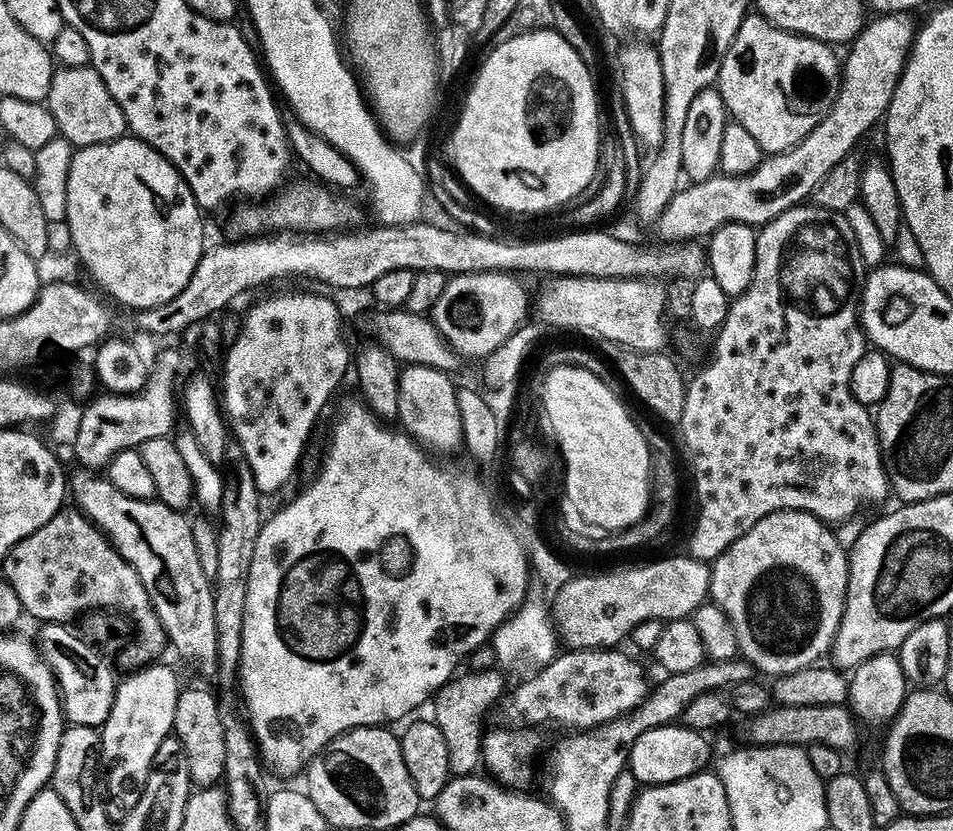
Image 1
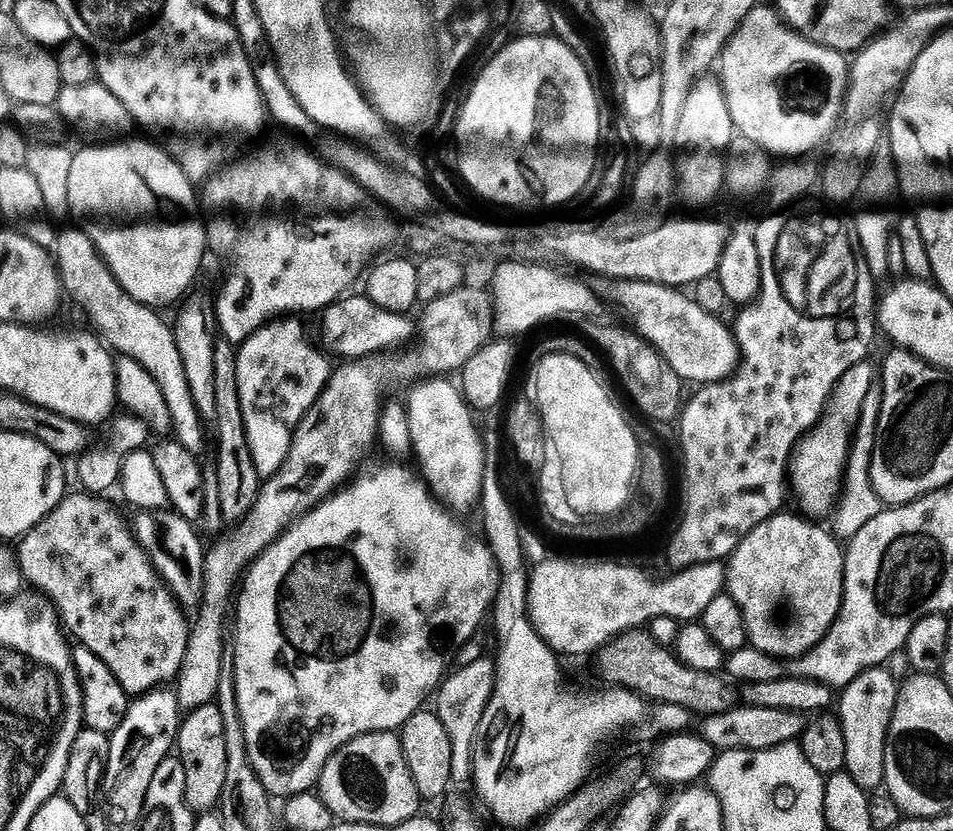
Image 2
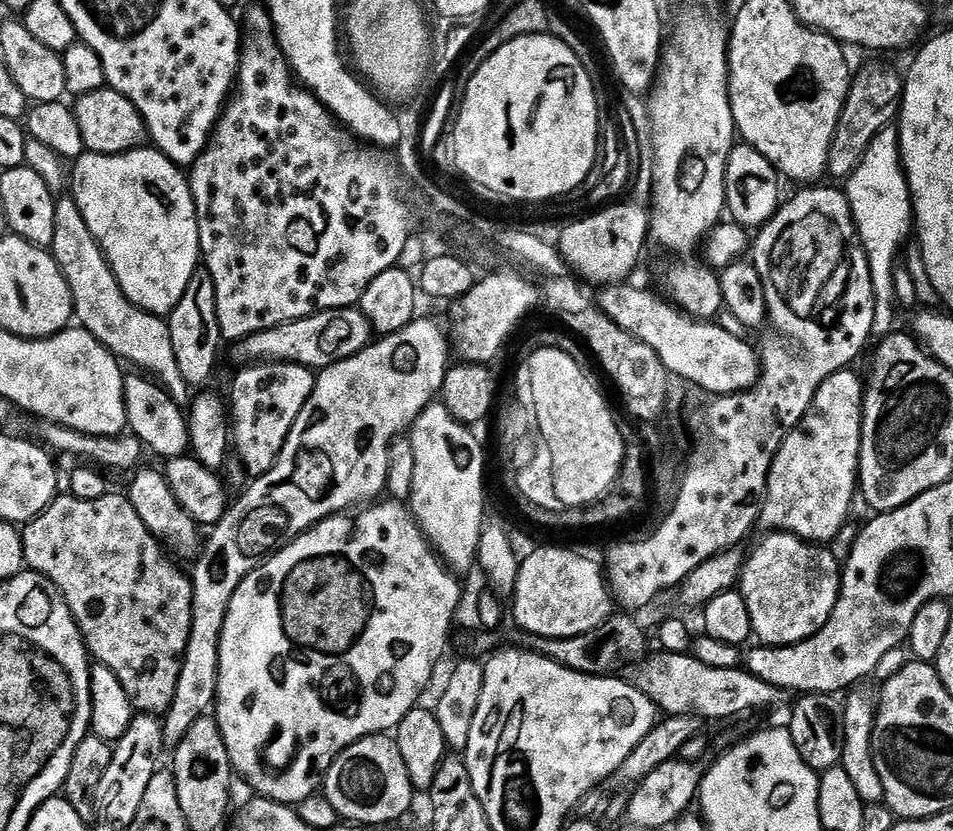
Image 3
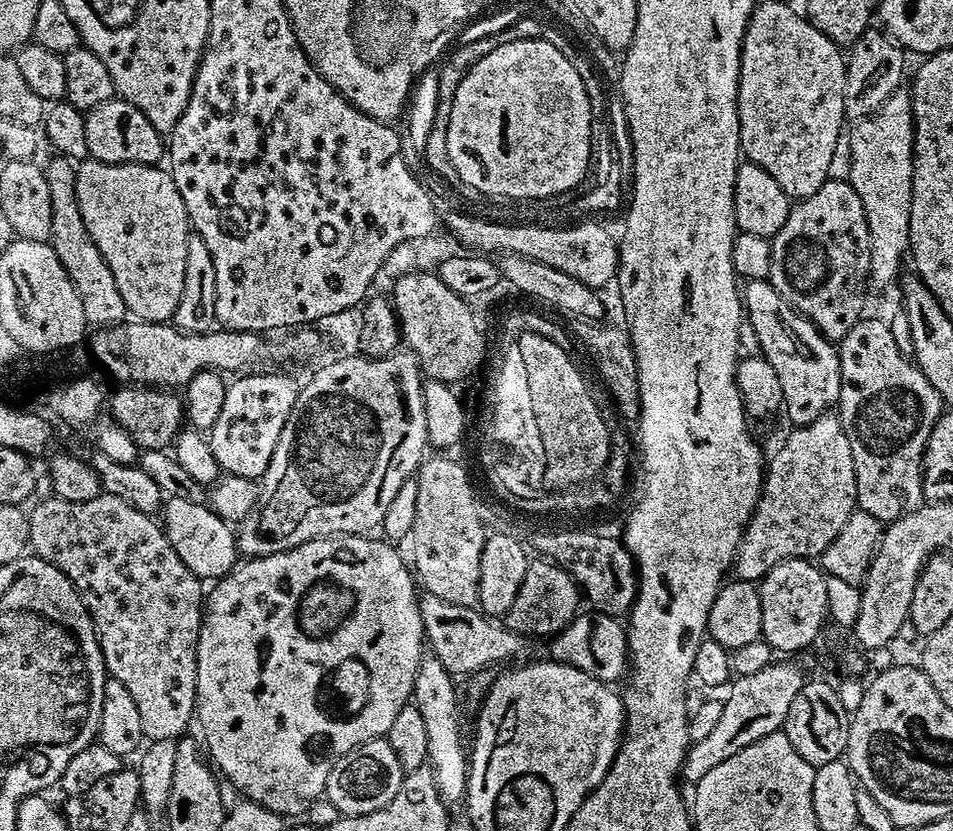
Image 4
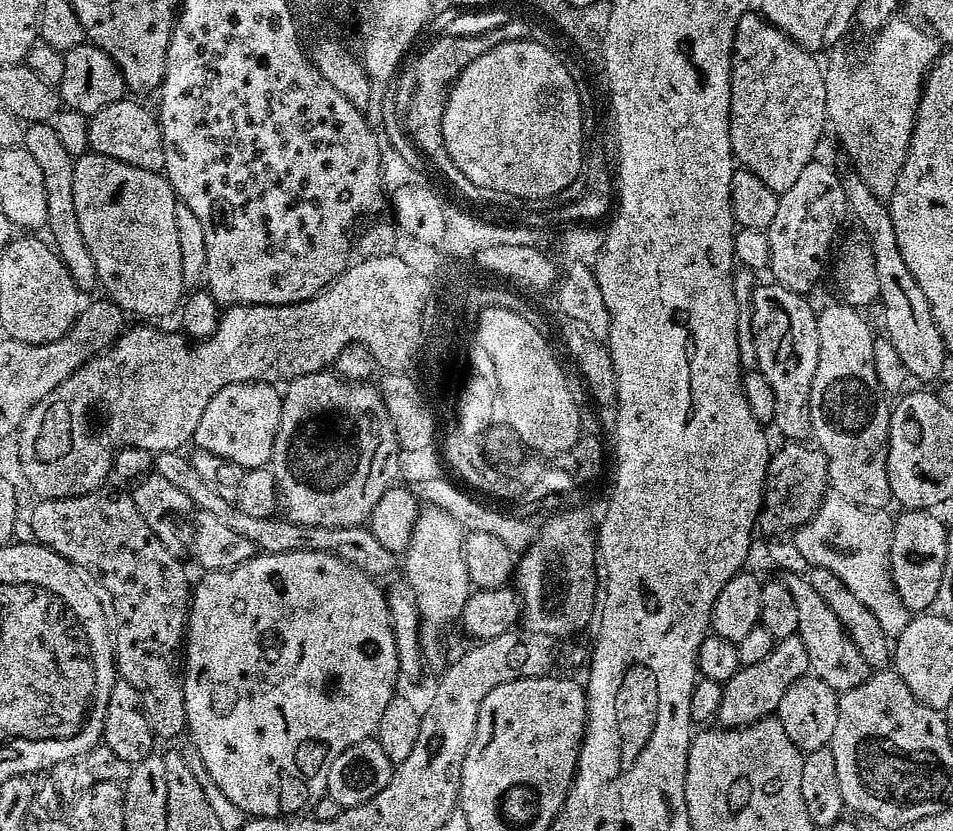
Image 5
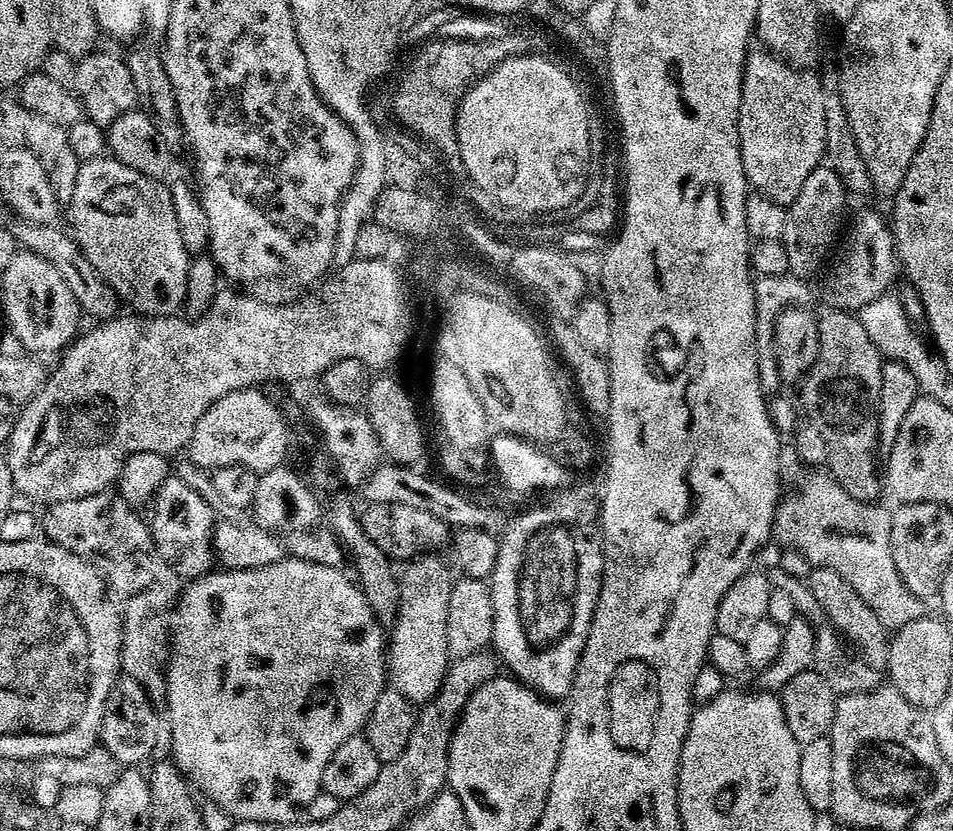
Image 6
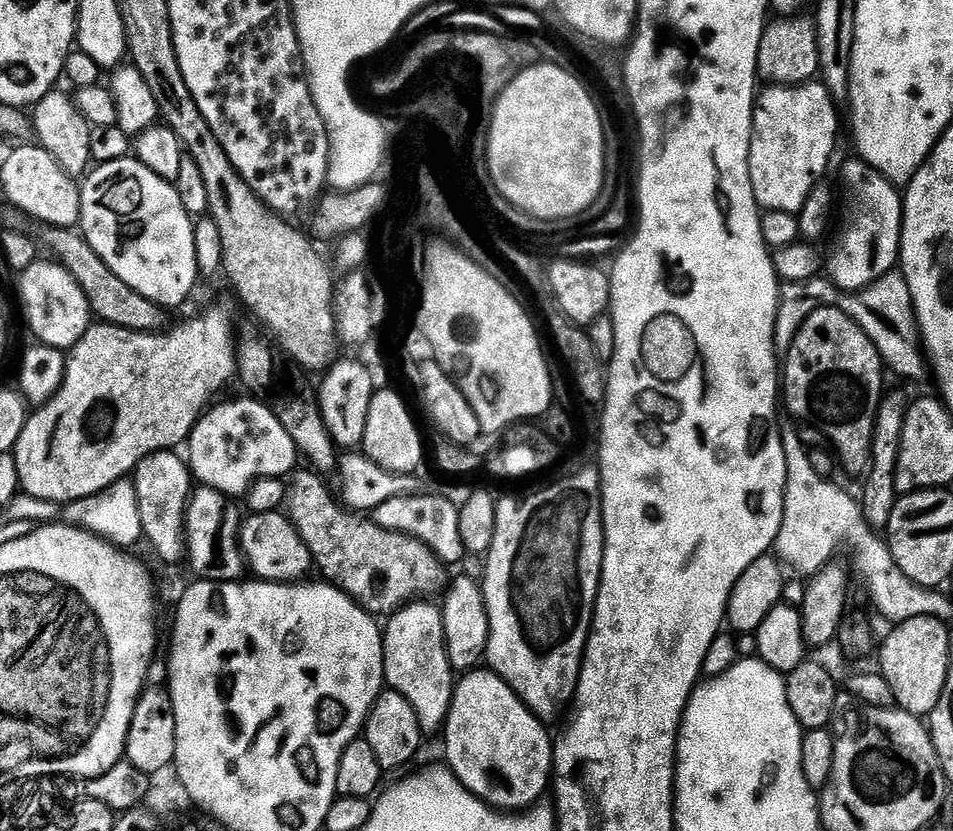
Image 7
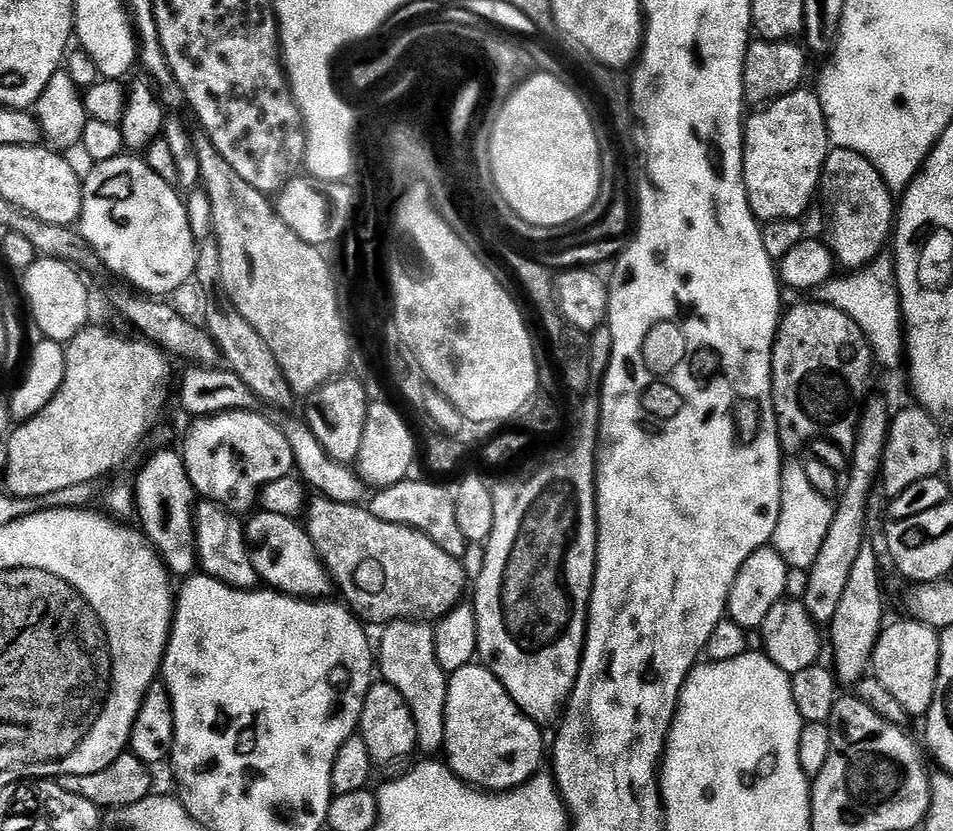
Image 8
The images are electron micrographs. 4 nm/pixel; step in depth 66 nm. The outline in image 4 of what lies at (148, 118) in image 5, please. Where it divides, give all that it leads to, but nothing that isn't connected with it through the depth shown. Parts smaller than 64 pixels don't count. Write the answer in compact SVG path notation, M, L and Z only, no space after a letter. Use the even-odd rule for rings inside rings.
M113 98L99 105L86 116L86 146L88 155L97 164L159 165L166 156L166 140L160 131L128 100Z

